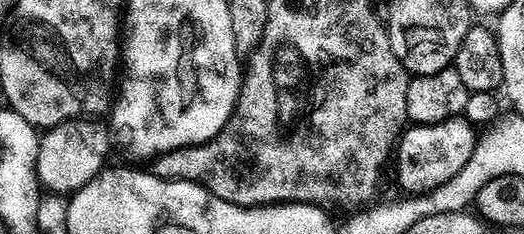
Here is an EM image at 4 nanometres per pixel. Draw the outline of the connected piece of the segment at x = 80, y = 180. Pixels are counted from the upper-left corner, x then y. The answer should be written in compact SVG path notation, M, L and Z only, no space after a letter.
M78 117L48 128L41 136L38 147L38 177L40 184L50 192L65 195L83 187L104 166L99 152L103 147L94 143L105 129L96 120Z

